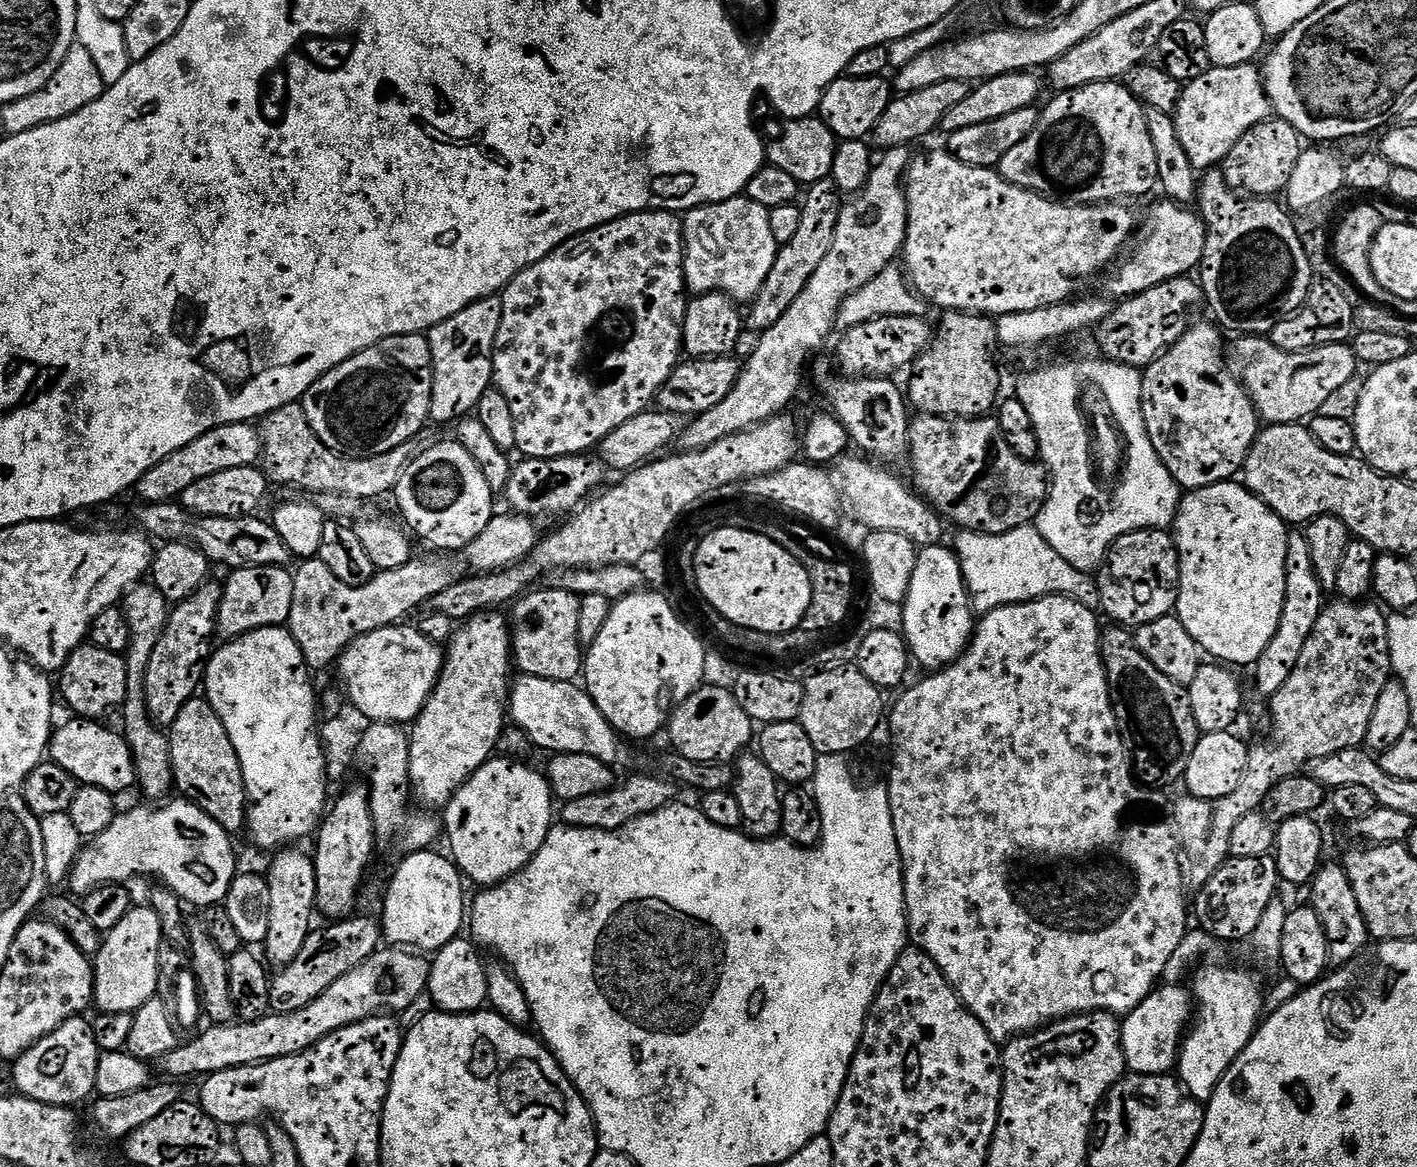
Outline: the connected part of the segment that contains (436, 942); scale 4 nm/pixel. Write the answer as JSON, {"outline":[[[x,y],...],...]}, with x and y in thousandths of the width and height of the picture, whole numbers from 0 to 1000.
{"outline":[[[308,728],[289,730],[284,734],[286,737],[280,742],[279,748],[277,749],[277,755],[274,757],[274,765],[271,768],[271,785],[270,784],[270,802],[275,810],[282,811],[286,814],[293,814],[296,817],[307,817],[310,812],[315,811],[325,801],[325,794],[326,794],[327,792],[328,794],[329,792],[329,771],[327,775],[327,757],[329,758],[329,754],[321,740],[320,740],[315,733],[313,734],[310,734],[310,732],[308,731]]]}

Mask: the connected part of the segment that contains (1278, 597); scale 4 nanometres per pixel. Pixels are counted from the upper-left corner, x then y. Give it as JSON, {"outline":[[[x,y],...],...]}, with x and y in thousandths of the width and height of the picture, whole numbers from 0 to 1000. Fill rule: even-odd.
{"outline":[[[865,413],[839,421],[833,428],[829,446],[830,471],[833,474],[833,508],[829,527],[840,540],[848,560],[864,571],[886,570],[902,540],[908,512],[908,468],[910,450],[875,413]]]}

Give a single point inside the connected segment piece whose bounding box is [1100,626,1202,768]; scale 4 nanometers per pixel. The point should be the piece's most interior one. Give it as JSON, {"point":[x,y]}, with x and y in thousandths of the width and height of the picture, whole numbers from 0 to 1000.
{"point":[814,613]}

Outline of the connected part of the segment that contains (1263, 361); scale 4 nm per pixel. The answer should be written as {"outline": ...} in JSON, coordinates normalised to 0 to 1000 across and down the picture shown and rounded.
{"outline":[[[889,286],[870,290],[865,308],[893,364],[917,363],[931,354],[933,344],[958,321],[958,309],[951,294],[926,298],[924,302],[908,302]]]}

